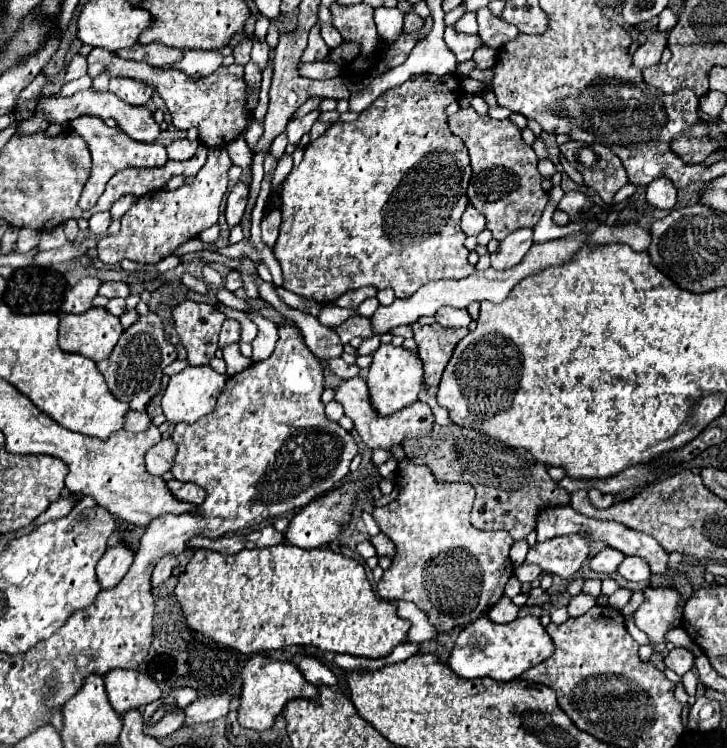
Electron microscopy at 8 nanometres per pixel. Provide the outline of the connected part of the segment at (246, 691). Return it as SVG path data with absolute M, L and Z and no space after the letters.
M253 655L243 673L241 673L241 705L239 705L239 723L245 729L265 731L271 729L275 717L283 711L283 707L299 697L317 699L319 689L309 685L305 677L299 673L297 665L291 661L271 661L265 655Z

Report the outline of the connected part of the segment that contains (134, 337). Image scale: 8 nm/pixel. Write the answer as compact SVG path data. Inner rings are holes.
M149 313L137 319L129 329L123 331L119 337L113 353L109 359L99 361L97 369L103 373L111 393L119 399L131 405L133 411L145 411L147 405L155 395L161 391L161 377L163 369L177 359L177 349L175 345L165 337L163 323L157 313Z

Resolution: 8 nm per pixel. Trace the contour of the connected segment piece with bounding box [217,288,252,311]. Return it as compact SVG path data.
M220 288L217 293L217 299L220 303L233 309L246 311L252 310L251 307L243 299L237 298L232 292L225 288Z

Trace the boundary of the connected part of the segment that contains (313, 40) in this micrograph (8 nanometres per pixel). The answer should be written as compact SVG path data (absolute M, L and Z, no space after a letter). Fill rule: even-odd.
M315 25L309 31L309 45L301 57L301 63L311 63L311 61L323 61L329 55L329 47L325 45L325 41L319 35L319 27Z

